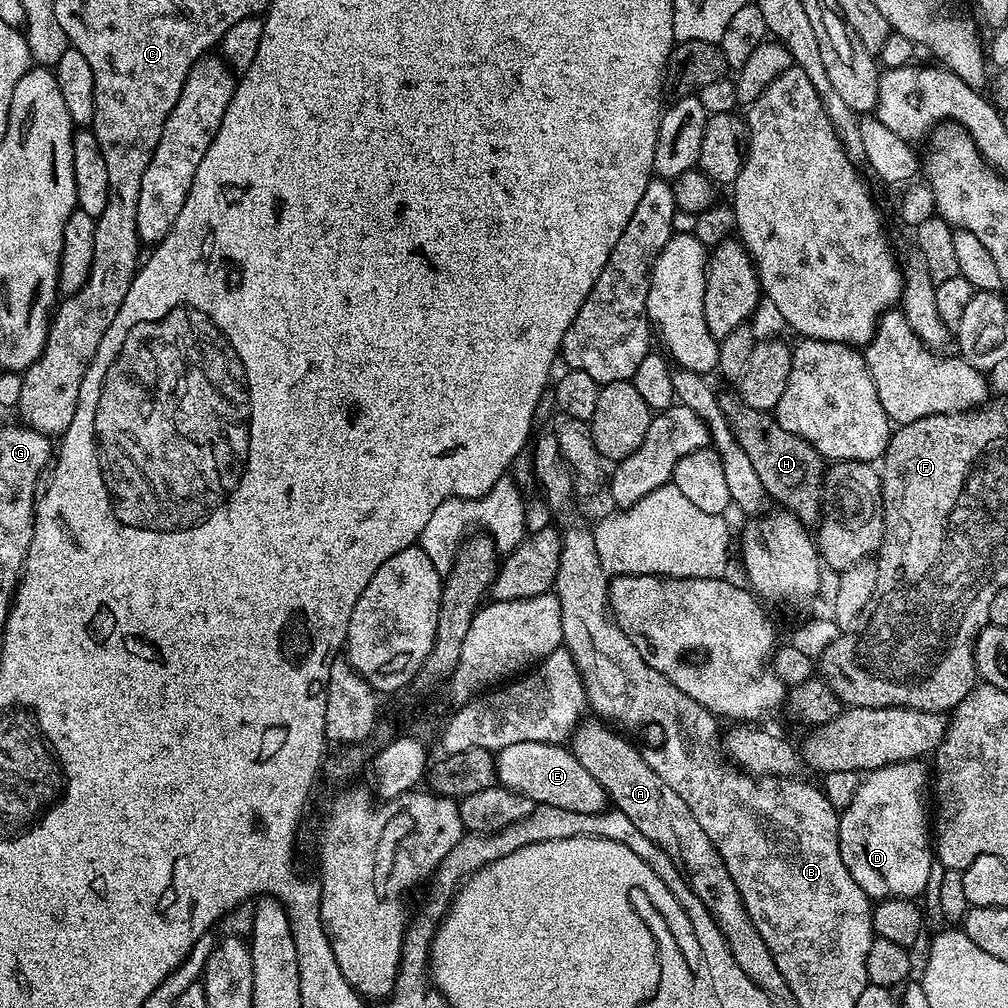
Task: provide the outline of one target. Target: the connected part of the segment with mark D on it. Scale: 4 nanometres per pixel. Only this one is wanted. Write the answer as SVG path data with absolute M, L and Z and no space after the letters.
M923 759L907 760L897 764L887 764L867 773L854 794L854 802L839 813L840 853L850 878L858 882L869 900L912 900L928 884L934 868L934 844L930 839L930 812L924 809L923 788L930 784L930 772L924 769Z

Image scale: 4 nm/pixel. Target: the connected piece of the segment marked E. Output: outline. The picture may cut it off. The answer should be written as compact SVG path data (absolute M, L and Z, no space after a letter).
M514 742L514 746L499 749L495 758L497 781L530 798L537 806L558 806L558 810L574 810L574 814L598 814L609 807L608 791L561 744Z

